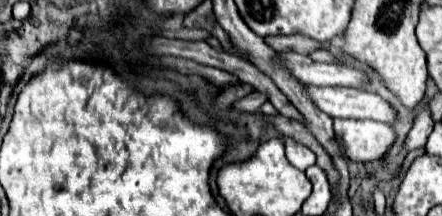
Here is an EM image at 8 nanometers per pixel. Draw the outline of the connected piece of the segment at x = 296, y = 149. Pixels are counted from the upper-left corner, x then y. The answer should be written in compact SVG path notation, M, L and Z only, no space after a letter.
M293 138L285 140L285 150L287 150L287 160L297 170L307 170L311 164L315 164L315 154L307 146L295 142Z

